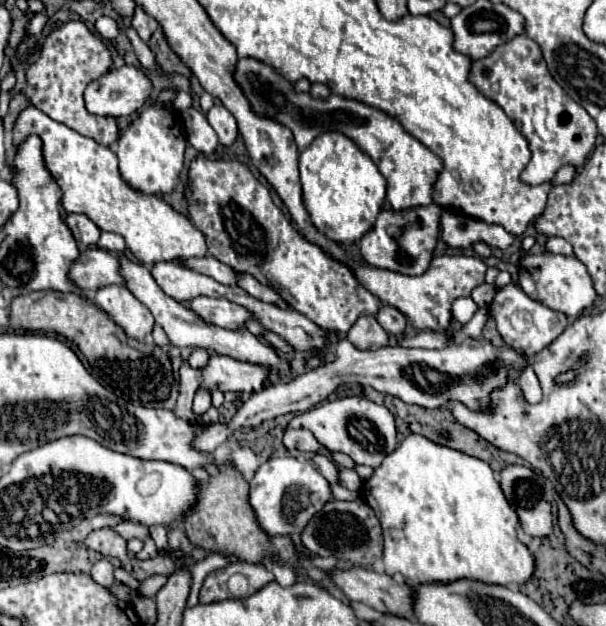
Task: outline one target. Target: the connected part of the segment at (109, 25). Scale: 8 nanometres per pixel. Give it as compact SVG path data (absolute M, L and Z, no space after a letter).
M110 17L98 19L98 21L94 23L94 27L96 27L96 31L98 31L104 39L114 39L114 37L118 37L118 33L120 33L118 23L116 23L114 19L110 19Z

